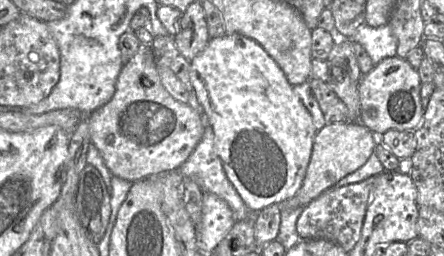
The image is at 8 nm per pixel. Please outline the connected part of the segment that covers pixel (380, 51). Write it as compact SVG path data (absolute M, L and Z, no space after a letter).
M363 23L349 39L363 46L374 65L384 58L396 55L397 39L388 23L380 27L371 27Z

